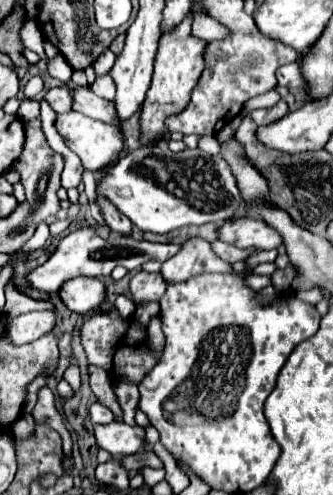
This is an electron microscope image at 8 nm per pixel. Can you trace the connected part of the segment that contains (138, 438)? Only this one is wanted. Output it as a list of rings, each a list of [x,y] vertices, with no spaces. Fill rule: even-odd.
[[[109,422],[109,424],[95,426],[97,446],[113,454],[115,458],[139,452],[143,438],[145,438],[143,428],[129,426],[125,422]]]

